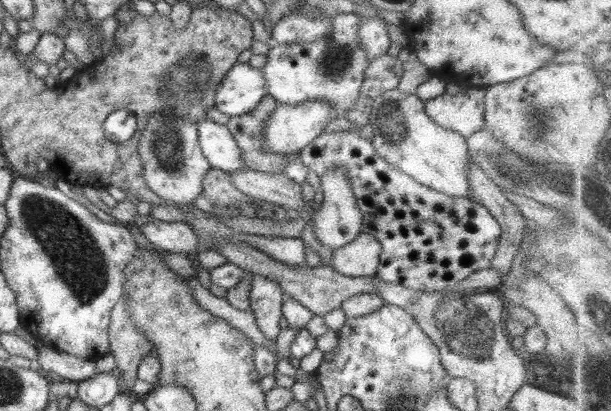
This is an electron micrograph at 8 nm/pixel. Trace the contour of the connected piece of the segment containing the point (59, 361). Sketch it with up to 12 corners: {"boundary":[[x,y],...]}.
{"boundary":[[38,346],[34,364],[46,376],[81,382],[97,374],[96,360]]}

